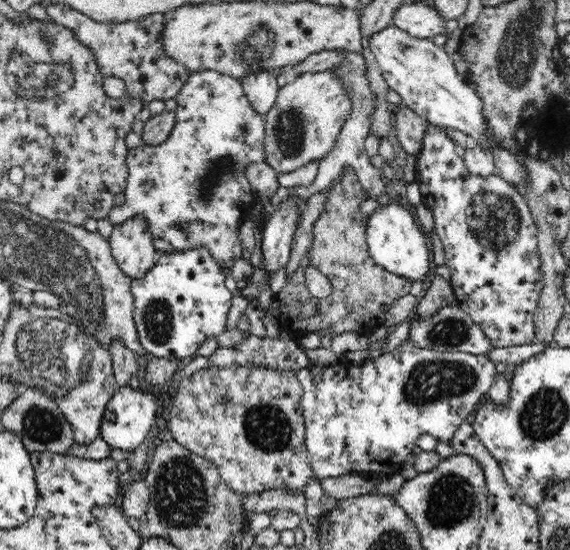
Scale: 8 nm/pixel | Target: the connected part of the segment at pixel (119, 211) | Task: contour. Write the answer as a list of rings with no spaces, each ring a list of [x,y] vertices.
[[[215,70],[192,73],[175,100],[176,122],[168,138],[158,146],[142,144],[129,150],[125,202],[110,209],[107,217],[114,225],[121,225],[130,218],[142,217],[158,254],[202,247],[228,274],[241,257],[239,226],[247,219],[253,201],[258,198],[247,179],[246,167],[267,162],[265,117],[252,108],[241,81]]]

